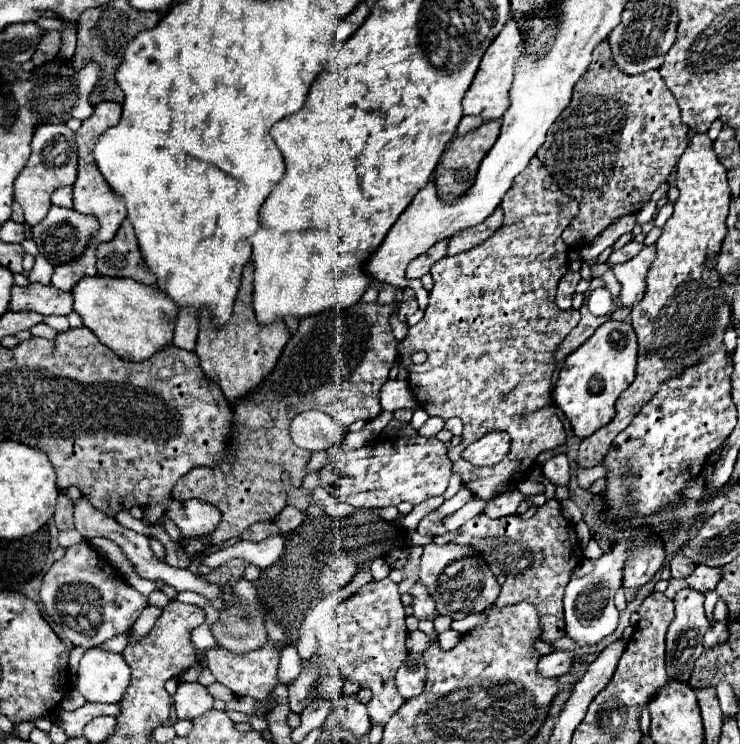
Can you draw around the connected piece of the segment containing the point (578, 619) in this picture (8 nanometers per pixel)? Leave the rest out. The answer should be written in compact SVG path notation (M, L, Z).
M618 539L604 551L600 559L582 559L574 569L572 581L564 591L564 615L566 615L566 633L576 643L594 645L602 637L610 635L618 627L618 609L614 605L614 595L622 587L622 569L626 563L626 553L632 547L632 539Z

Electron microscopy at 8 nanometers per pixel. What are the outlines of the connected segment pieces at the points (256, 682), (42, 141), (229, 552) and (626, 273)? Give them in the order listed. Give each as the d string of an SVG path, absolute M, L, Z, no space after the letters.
M270 611L262 613L262 619L264 619L266 633L268 633L268 641L262 647L258 647L250 653L242 653L242 655L236 655L228 649L222 649L222 647L214 647L204 653L206 667L212 671L216 681L226 685L228 689L232 689L240 697L248 695L254 699L266 699L272 695L274 687L280 683L278 681L278 665L280 665L280 651L282 651L280 645L286 643L286 629L276 621L276 617Z
M42 125L36 129L32 139L32 155L18 175L14 183L14 199L22 205L26 225L36 225L50 209L50 195L58 187L74 185L76 181L76 167L78 167L78 153L74 133L66 125Z
M282 535L268 537L268 539L260 541L260 543L236 541L232 547L226 547L226 549L220 549L220 551L208 555L204 559L204 565L208 565L208 567L220 567L228 559L242 557L250 565L256 565L260 569L266 569L266 567L272 567L280 559L282 549L284 549L284 537Z
M652 245L652 247L644 247L634 259L612 267L616 273L616 279L622 285L622 295L620 295L622 305L634 305L640 297L644 297L646 273L654 257L656 257L656 247Z

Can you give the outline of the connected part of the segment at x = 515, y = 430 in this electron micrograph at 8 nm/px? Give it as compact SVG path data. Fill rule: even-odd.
M534 157L534 159L530 159L528 167L514 179L512 189L510 189L510 191L506 193L506 197L502 199L502 211L504 211L504 223L502 223L502 227L500 227L488 241L484 241L484 243L478 245L476 249L470 249L468 253L460 253L460 255L456 255L456 257L444 257L444 259L440 259L440 261L430 269L430 275L432 275L432 279L434 279L434 287L432 287L432 291L430 291L430 305L428 305L426 311L424 311L424 319L422 319L418 325L410 327L408 337L398 345L398 349L400 349L400 361L402 361L402 363L408 363L408 385L410 385L410 391L414 393L416 401L420 403L420 407L422 407L428 415L432 415L432 417L442 417L442 419L460 417L460 419L462 419L462 423L464 423L462 441L460 441L458 447L452 447L452 449L448 451L448 457L454 461L452 473L460 475L462 483L472 491L472 495L474 495L474 497L480 497L480 499L494 499L494 497L498 495L500 485L506 485L506 483L516 485L516 483L524 481L524 479L530 475L530 471L532 471L532 467L534 467L534 463L536 463L536 457L538 457L542 451L550 451L550 449L556 449L556 447L560 447L560 445L566 443L566 431L564 431L564 425L562 425L562 421L560 421L558 415L534 415L534 413L540 411L540 409L544 409L544 407L548 409L548 407L554 405L552 395L550 395L550 393L552 393L552 373L556 371L554 351L560 347L560 343L564 341L564 337L566 337L566 335L578 325L578 321L580 321L580 311L576 311L576 309L564 311L564 309L558 309L556 303L554 303L558 281L560 281L560 277L568 271L568 257L566 257L568 245L562 241L560 235L562 235L562 229L568 227L568 223L576 217L576 213L578 213L578 203L576 203L572 197L568 197L568 195L564 195L564 193L560 191L558 183L552 179L552 175L550 175L550 173L544 169L544 165ZM412 351L426 351L428 359L426 359L422 365L414 365L414 363L410 361L410 353L412 353ZM492 431L506 431L506 433L510 435L510 453L508 453L501 462L496 463L496 465L488 465L488 467L474 467L472 463L464 461L460 453L462 453L470 443L478 441L480 437L484 437L486 433L492 433Z

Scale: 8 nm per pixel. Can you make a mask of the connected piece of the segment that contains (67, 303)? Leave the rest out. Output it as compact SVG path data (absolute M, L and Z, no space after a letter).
M30 285L30 287L14 287L10 309L20 311L36 311L40 315L68 315L72 313L74 297L72 293L64 293L52 285Z

